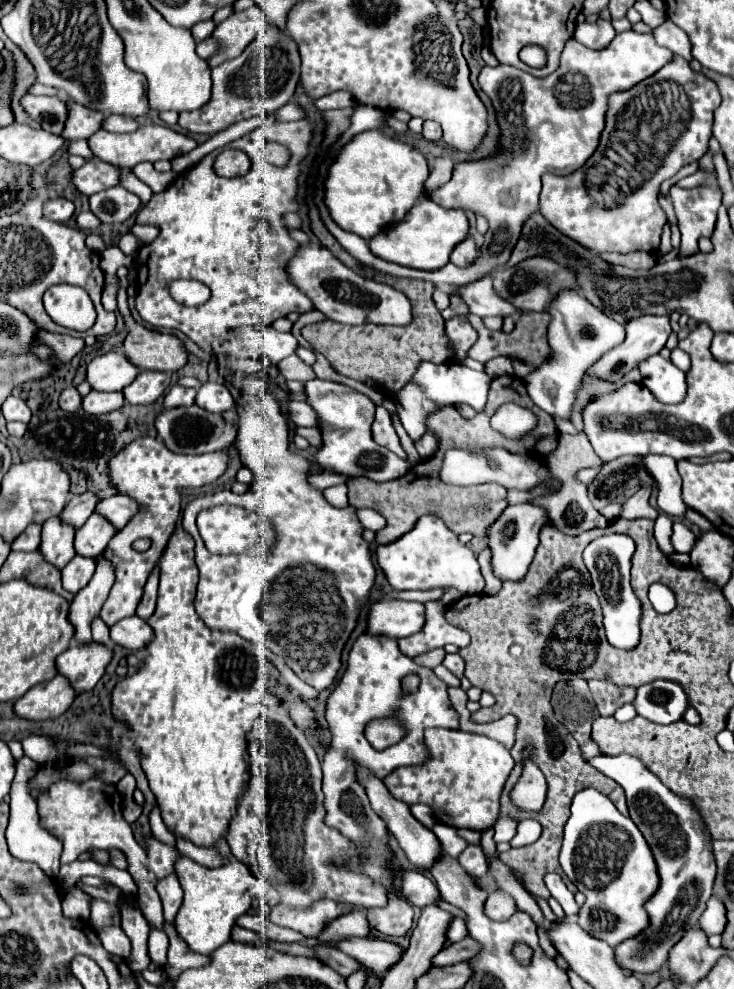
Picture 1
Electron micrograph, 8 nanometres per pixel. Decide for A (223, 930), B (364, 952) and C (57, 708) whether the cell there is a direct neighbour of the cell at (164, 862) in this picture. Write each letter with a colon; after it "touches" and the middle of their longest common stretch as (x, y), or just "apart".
A: touches (174, 862)
B: apart
C: apart

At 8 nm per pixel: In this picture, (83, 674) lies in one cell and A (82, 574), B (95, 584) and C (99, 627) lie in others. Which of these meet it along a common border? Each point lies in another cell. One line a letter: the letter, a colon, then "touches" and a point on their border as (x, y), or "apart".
A: apart
B: touches (81, 642)
C: touches (102, 644)

